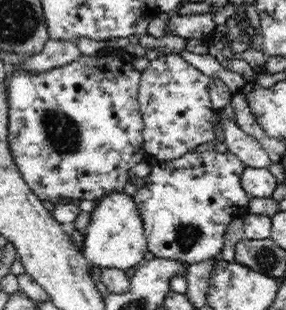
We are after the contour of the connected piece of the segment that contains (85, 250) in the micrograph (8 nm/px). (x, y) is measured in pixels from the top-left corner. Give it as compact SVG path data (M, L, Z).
M112 190L95 201L90 212L90 224L83 235L81 253L88 263L102 269L117 268L126 271L136 264L141 264L144 254L148 252L147 236L140 211L133 196L125 191Z

